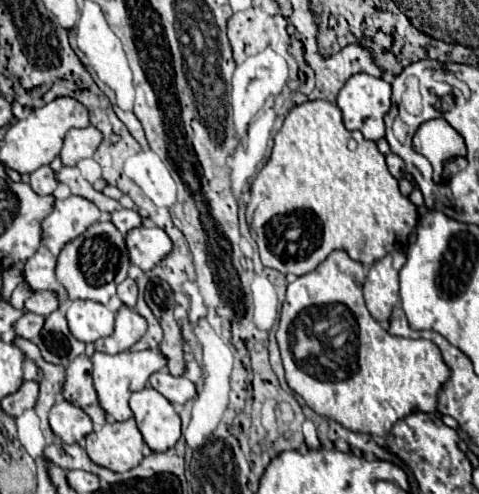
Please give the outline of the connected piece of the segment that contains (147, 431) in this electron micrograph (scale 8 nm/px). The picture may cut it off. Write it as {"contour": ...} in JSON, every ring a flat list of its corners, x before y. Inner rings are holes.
{"contour":[[151,385,135,391,129,401,143,441,153,451,171,449,181,437,181,419,173,405]]}

